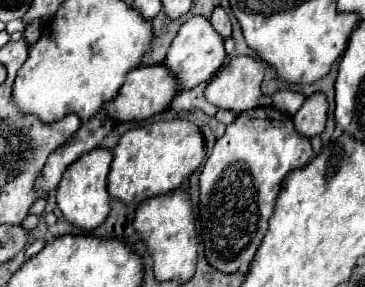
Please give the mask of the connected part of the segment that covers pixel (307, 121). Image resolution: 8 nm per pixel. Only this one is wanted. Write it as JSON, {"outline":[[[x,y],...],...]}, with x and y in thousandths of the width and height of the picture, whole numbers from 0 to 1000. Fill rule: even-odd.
{"outline":[[[860,324],[833,352],[822,387],[800,408],[805,449],[833,477],[877,470],[893,436],[893,387],[899,387],[893,338],[882,324]]]}

